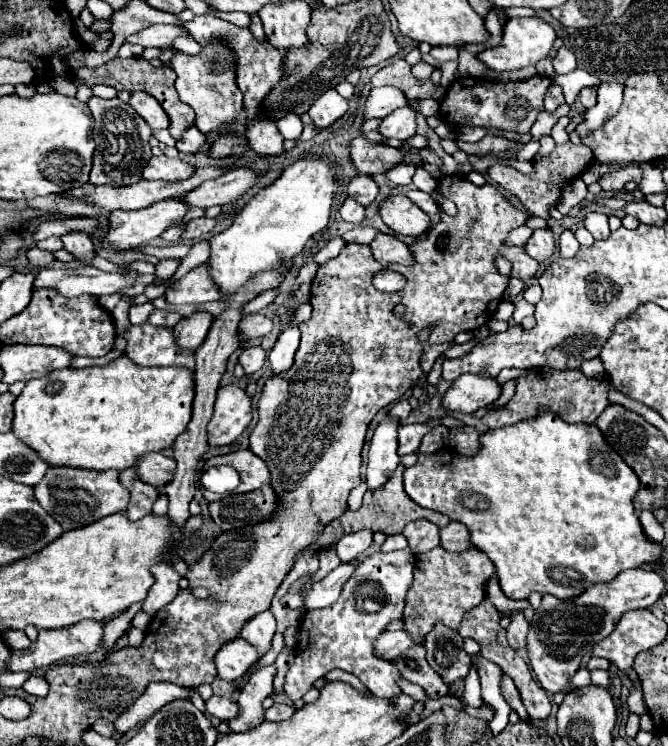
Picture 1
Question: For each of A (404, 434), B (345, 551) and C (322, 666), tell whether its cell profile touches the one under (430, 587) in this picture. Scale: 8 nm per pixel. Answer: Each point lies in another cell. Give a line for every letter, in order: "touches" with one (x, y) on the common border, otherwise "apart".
A: apart
B: apart
C: touches (410, 588)

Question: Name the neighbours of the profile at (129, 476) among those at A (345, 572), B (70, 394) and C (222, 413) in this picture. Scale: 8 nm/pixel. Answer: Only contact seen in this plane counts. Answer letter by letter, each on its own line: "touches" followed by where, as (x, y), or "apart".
A: apart
B: touches (126, 468)
C: apart

